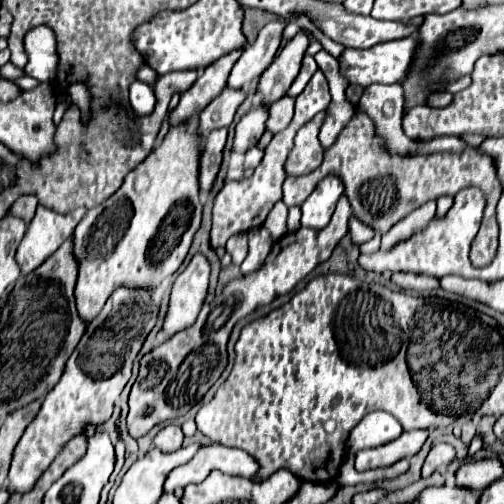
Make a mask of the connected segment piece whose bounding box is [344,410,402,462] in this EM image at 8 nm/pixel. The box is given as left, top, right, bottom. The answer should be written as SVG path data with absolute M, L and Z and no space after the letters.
M384 410L370 412L348 434L348 438L344 442L346 458L348 458L348 462L352 462L352 458L358 450L392 442L400 434L402 434L402 426L392 414L388 414Z

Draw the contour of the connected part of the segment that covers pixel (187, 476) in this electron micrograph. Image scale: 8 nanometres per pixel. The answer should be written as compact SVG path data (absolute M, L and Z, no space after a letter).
M210 444L200 448L196 456L174 468L164 484L166 492L174 492L176 488L186 488L188 484L202 482L210 470L222 470L224 474L232 476L244 476L244 478L258 478L260 464L254 456L248 456L248 452L242 452L238 448L226 448L220 444Z

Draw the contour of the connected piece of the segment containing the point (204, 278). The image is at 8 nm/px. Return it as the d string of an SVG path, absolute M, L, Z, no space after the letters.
M194 254L172 286L168 312L160 334L174 336L196 322L206 302L208 278L210 278L208 258L204 254Z

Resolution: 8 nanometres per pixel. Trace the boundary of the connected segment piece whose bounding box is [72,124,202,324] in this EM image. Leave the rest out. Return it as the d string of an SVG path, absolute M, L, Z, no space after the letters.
M188 124L174 126L168 130L164 140L152 150L152 154L138 164L106 202L86 212L74 230L74 258L78 262L78 282L76 282L76 306L82 320L88 324L96 318L106 300L120 286L124 288L146 288L150 292L158 290L162 280L172 274L184 262L192 236L200 226L202 202L198 196L198 156L200 138L196 132L188 132Z

